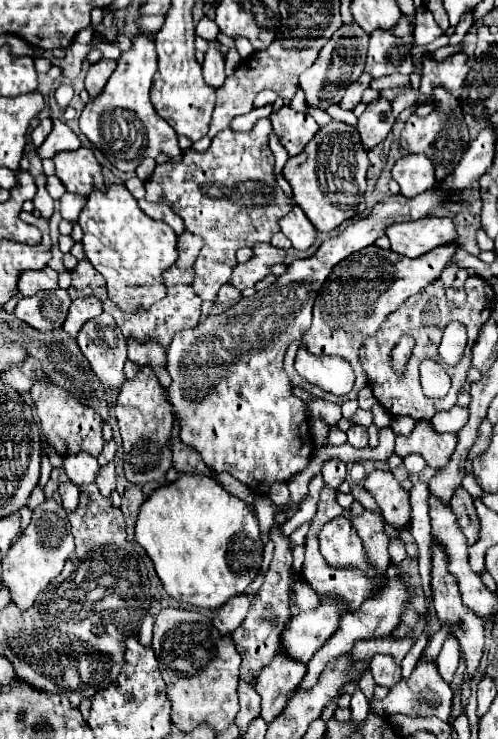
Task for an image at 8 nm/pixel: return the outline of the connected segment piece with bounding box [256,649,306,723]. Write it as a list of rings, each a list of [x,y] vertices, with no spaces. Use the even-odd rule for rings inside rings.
[[[282,649],[260,671],[256,689],[262,697],[262,717],[270,723],[286,705],[288,695],[298,687],[306,675],[306,663],[288,657]]]

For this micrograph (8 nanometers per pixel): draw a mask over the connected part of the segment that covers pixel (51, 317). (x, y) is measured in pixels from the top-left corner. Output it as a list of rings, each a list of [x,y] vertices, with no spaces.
[[[50,289],[50,291],[38,291],[32,297],[22,297],[14,309],[16,317],[24,323],[28,323],[34,329],[46,331],[56,329],[62,325],[68,307],[70,297],[64,289]]]

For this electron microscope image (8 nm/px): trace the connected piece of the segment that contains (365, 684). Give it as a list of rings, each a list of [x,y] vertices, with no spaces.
[[[366,669],[366,671],[362,673],[362,677],[360,677],[360,681],[358,681],[358,687],[364,691],[366,699],[370,699],[370,697],[372,697],[376,683],[374,683],[374,679],[372,679],[372,673],[370,673],[370,669]]]

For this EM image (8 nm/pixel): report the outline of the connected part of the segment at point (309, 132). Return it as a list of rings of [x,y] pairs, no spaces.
[[[286,105],[270,115],[270,123],[288,155],[298,155],[320,129],[308,113],[298,113]]]

